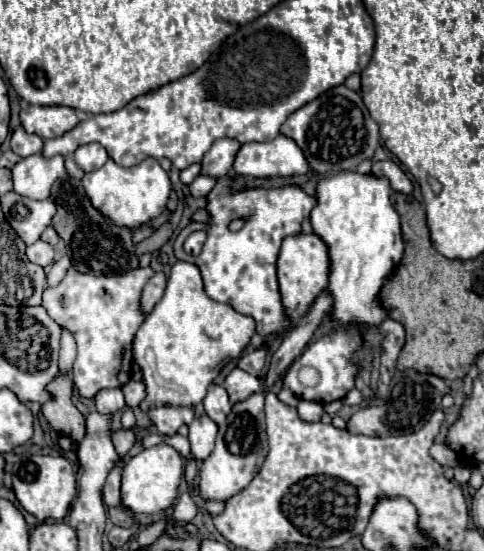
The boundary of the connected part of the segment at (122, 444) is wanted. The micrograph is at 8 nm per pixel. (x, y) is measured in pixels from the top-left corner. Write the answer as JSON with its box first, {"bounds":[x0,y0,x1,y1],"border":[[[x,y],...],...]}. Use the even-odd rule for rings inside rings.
{"bounds":[112,430,136,456],"border":[[[118,430],[118,432],[114,432],[112,440],[114,440],[114,446],[116,446],[118,454],[122,456],[122,454],[130,452],[132,446],[136,444],[136,434],[132,430]]]}

